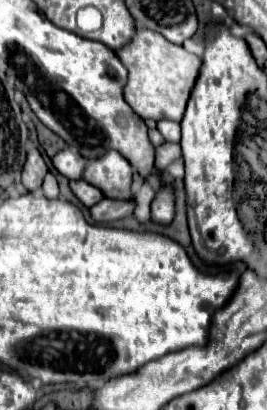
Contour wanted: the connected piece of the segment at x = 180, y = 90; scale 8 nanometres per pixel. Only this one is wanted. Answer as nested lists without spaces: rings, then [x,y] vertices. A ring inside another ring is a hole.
[[[136,28],[126,46],[114,50],[120,62],[128,68],[128,82],[124,86],[124,100],[140,118],[176,120],[180,122],[186,110],[186,100],[198,76],[202,60],[186,48],[172,44],[160,32]]]

